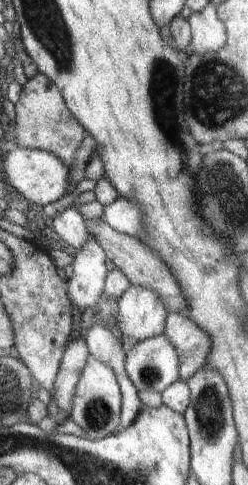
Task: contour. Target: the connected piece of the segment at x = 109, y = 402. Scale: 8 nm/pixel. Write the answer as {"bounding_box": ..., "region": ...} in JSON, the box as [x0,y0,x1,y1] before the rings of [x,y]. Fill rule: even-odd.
{"bounding_box":[70,356,122,440],"region":[[[89,356],[81,372],[70,411],[70,417],[85,431],[85,438],[98,440],[118,431],[122,410],[122,391],[115,372],[101,360]]]}

